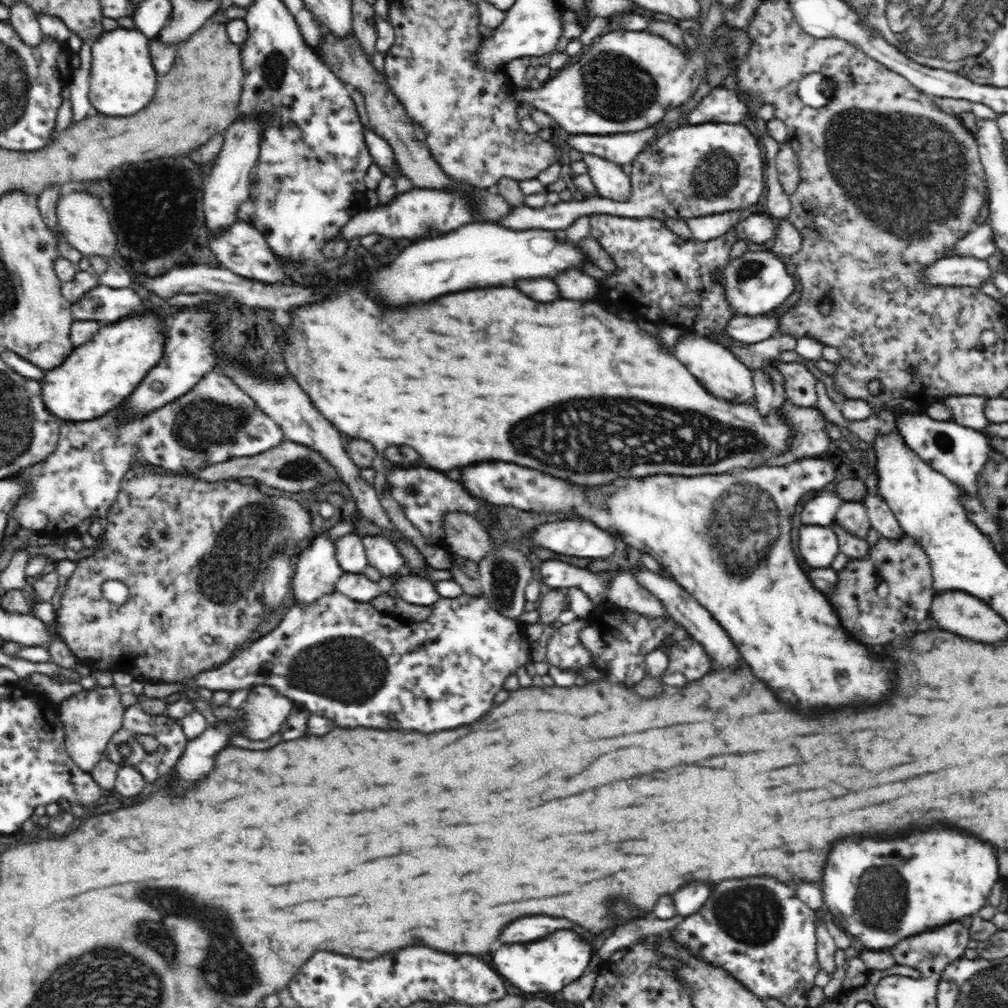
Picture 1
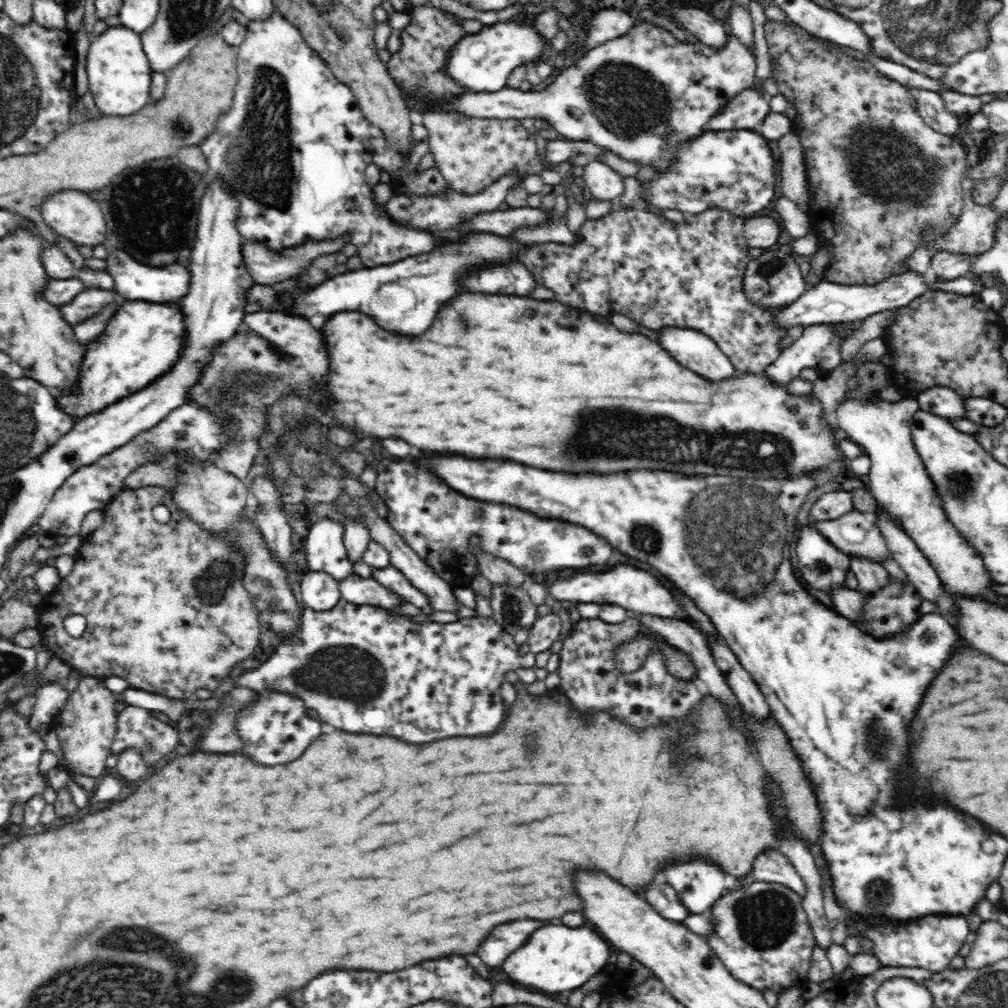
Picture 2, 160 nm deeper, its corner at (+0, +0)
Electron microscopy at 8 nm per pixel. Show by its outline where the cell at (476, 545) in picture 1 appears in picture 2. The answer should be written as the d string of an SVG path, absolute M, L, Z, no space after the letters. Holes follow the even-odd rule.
M478 535L470 537L470 551L478 559L478 569L480 574L484 575L493 585L494 584L511 584L512 586L523 586L523 583L529 579L526 575L513 564L508 564L501 558L496 558L480 549L480 538Z

